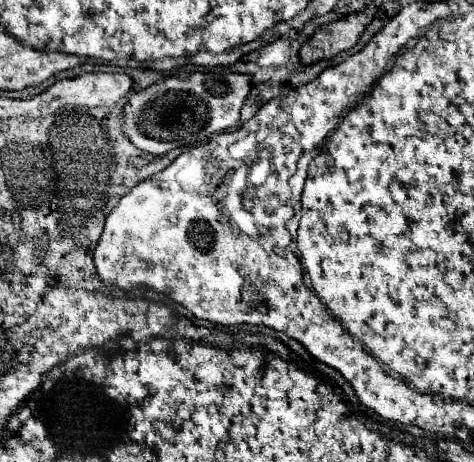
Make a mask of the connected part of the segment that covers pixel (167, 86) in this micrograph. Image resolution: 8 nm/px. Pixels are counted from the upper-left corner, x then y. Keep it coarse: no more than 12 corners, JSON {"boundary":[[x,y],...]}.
{"boundary":[[182,71],[124,107],[164,155],[238,125],[250,75]]}

